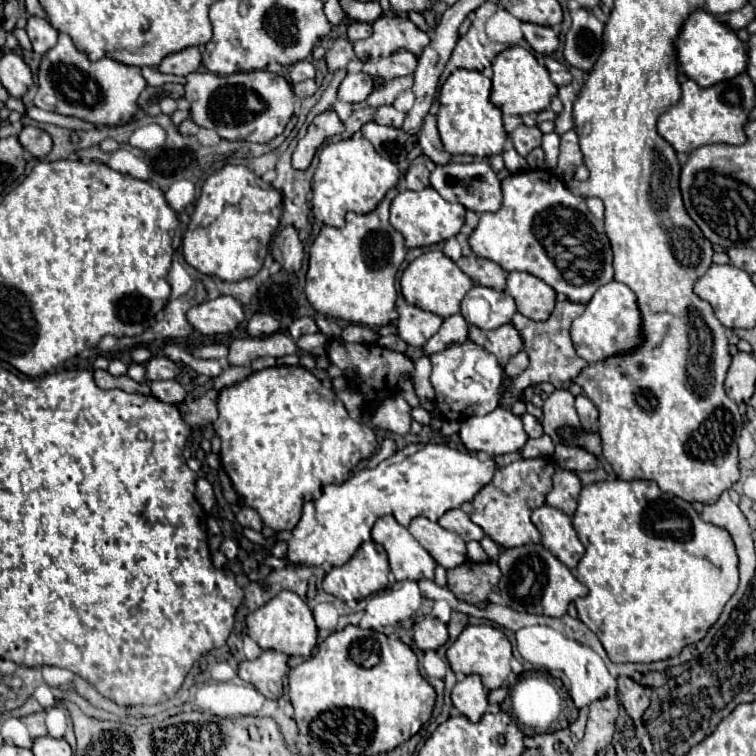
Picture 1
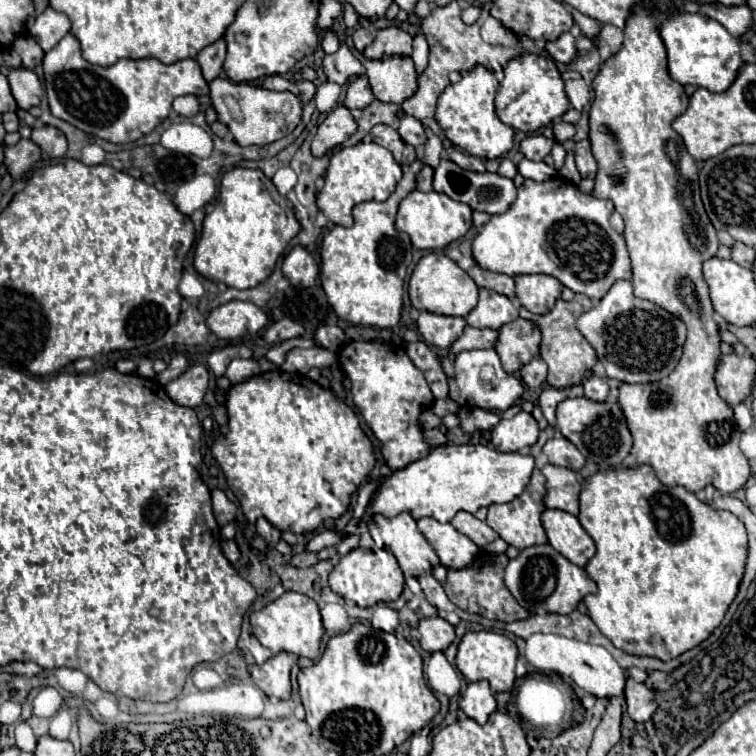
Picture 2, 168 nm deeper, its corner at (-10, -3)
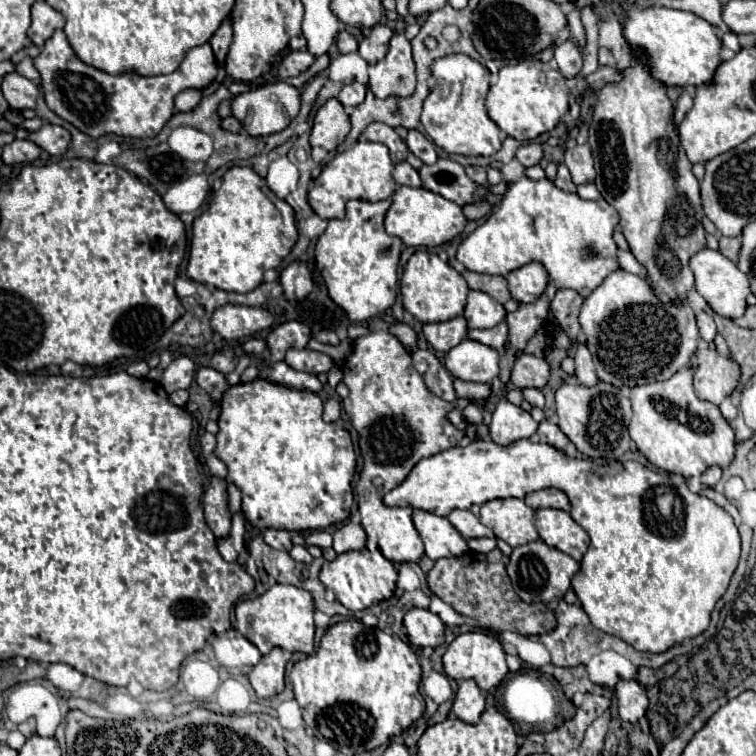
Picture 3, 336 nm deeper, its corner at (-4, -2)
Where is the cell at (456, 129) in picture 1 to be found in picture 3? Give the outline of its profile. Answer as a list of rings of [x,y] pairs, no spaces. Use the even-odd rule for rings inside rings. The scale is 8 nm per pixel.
[[[450,55],[432,63],[432,77],[436,85],[424,101],[422,125],[430,139],[446,153],[458,155],[494,155],[500,149],[500,129],[488,117],[484,101],[488,93],[490,71],[468,55]]]

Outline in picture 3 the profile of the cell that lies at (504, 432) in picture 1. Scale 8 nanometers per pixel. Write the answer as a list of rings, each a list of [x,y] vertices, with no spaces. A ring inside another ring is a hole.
[[[500,399],[490,423],[490,437],[498,445],[510,445],[518,439],[528,439],[536,433],[538,423],[532,419],[528,411],[512,405],[508,399]]]

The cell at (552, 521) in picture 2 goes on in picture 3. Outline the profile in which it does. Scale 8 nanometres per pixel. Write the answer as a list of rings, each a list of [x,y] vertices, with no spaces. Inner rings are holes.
[[[536,509],[534,525],[540,539],[560,549],[562,553],[574,557],[576,561],[582,559],[590,545],[588,533],[566,513],[560,509]]]

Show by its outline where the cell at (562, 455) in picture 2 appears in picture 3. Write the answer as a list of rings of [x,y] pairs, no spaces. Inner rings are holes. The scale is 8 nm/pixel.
[[[542,419],[540,425],[538,425],[538,437],[540,437],[542,443],[550,443],[550,445],[566,451],[568,437],[562,433],[562,429],[556,423],[552,423],[548,419]]]

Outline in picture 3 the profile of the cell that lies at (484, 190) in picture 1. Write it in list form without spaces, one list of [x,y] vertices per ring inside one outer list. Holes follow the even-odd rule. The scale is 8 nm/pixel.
[[[438,159],[438,163],[434,165],[422,165],[418,173],[422,179],[422,187],[426,187],[428,191],[438,191],[438,195],[458,205],[476,203],[482,197],[490,199],[490,191],[470,181],[464,173],[464,167],[456,161]]]

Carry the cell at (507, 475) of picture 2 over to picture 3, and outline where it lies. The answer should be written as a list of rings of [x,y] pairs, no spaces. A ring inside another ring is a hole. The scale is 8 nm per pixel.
[[[478,438],[473,440],[468,447],[452,447],[452,449],[446,449],[446,451],[440,451],[436,453],[434,457],[428,457],[428,459],[422,459],[414,469],[412,473],[406,477],[406,481],[402,485],[398,485],[396,489],[388,491],[384,495],[384,503],[386,505],[398,505],[398,507],[414,507],[414,509],[424,509],[424,511],[430,511],[430,513],[436,513],[436,515],[442,515],[446,517],[452,509],[470,509],[474,503],[482,505],[486,501],[492,501],[492,499],[506,499],[506,497],[518,497],[518,499],[524,499],[524,495],[528,493],[534,493],[534,491],[540,491],[540,489],[548,489],[548,487],[554,487],[554,489],[560,489],[568,495],[570,499],[570,515],[572,519],[590,535],[590,547],[588,551],[584,553],[582,557],[582,563],[580,563],[580,571],[574,575],[572,579],[572,589],[576,591],[578,599],[582,609],[588,613],[592,625],[604,633],[610,633],[614,637],[620,637],[622,641],[630,643],[636,651],[646,651],[646,653],[662,653],[666,649],[670,649],[674,643],[682,643],[684,639],[690,639],[690,637],[696,637],[700,635],[708,623],[710,623],[710,613],[716,605],[716,601],[726,593],[728,589],[728,583],[730,583],[730,577],[732,573],[736,571],[736,565],[738,565],[738,557],[740,557],[740,535],[738,535],[738,529],[734,525],[734,521],[730,519],[730,515],[726,515],[726,511],[722,511],[722,507],[718,507],[714,501],[710,501],[708,497],[704,495],[698,495],[698,493],[692,493],[688,489],[686,483],[674,483],[672,485],[672,479],[668,473],[662,473],[662,471],[654,471],[654,469],[648,469],[644,467],[642,463],[638,461],[624,461],[624,463],[610,463],[610,465],[600,465],[600,463],[594,463],[590,459],[578,459],[578,457],[570,457],[566,455],[564,451],[548,445],[548,443],[536,443],[536,441],[530,441],[530,439],[520,439],[516,443],[510,443],[506,447],[502,445],[496,445],[494,441],[490,439]],[[668,491],[674,491],[676,493],[676,503],[674,503],[674,517],[672,521],[664,523],[654,499],[658,497],[658,493],[668,493]]]

